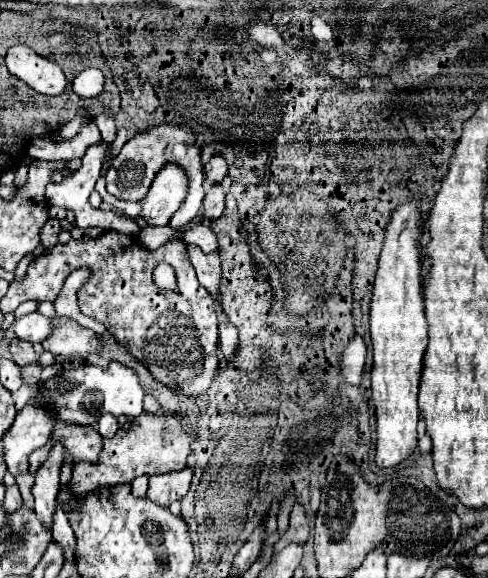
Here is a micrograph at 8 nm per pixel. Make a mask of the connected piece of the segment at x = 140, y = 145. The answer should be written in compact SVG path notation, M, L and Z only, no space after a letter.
M163 123L163 125L155 125L143 133L137 133L135 137L131 137L121 153L115 157L111 169L107 171L105 179L107 179L107 191L111 195L115 195L117 199L125 199L125 201L141 201L147 191L149 185L155 177L155 173L165 165L165 163L177 163L181 165L187 175L189 175L189 193L187 193L187 203L191 203L191 219L199 213L201 209L201 201L205 197L205 173L203 173L203 165L201 165L201 147L197 145L197 135L189 125L171 125L171 123Z

